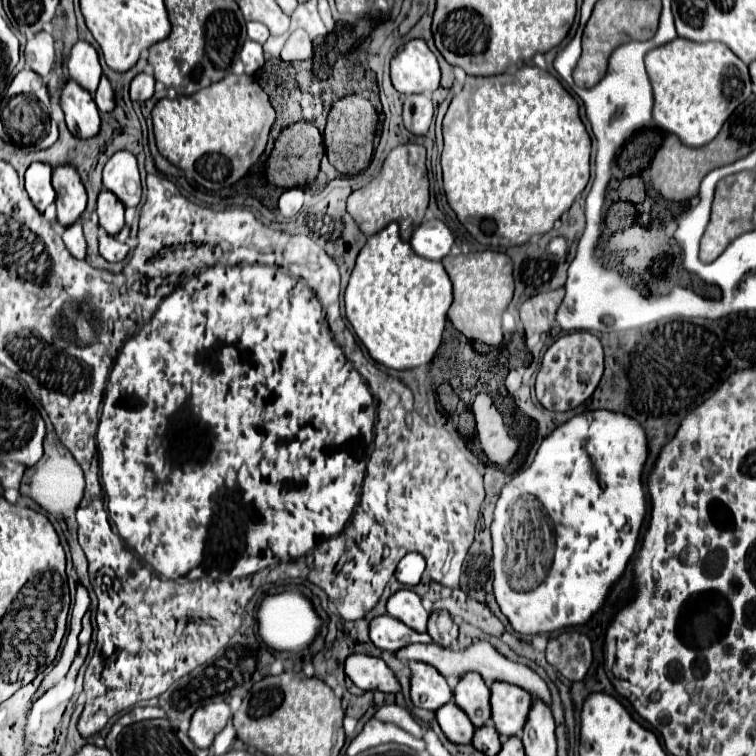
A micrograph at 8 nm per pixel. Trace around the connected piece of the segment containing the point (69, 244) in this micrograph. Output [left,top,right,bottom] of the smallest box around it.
[62,221,86,259]

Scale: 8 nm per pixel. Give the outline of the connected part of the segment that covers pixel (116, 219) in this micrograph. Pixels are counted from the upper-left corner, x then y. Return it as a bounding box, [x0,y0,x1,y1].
[98,189,124,235]

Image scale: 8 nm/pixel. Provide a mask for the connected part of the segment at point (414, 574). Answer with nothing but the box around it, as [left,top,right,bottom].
[396,553,424,587]

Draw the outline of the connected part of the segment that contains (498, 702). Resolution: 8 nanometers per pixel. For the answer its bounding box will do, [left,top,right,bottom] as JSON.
[490,681,532,735]

